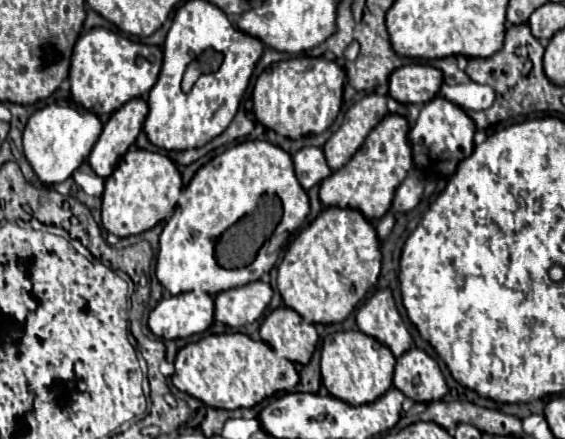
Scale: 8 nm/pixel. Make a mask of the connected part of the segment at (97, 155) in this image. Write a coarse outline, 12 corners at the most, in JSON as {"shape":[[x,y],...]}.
{"shape":[[130,99],[112,113],[88,157],[100,177],[136,141],[148,103]]}

